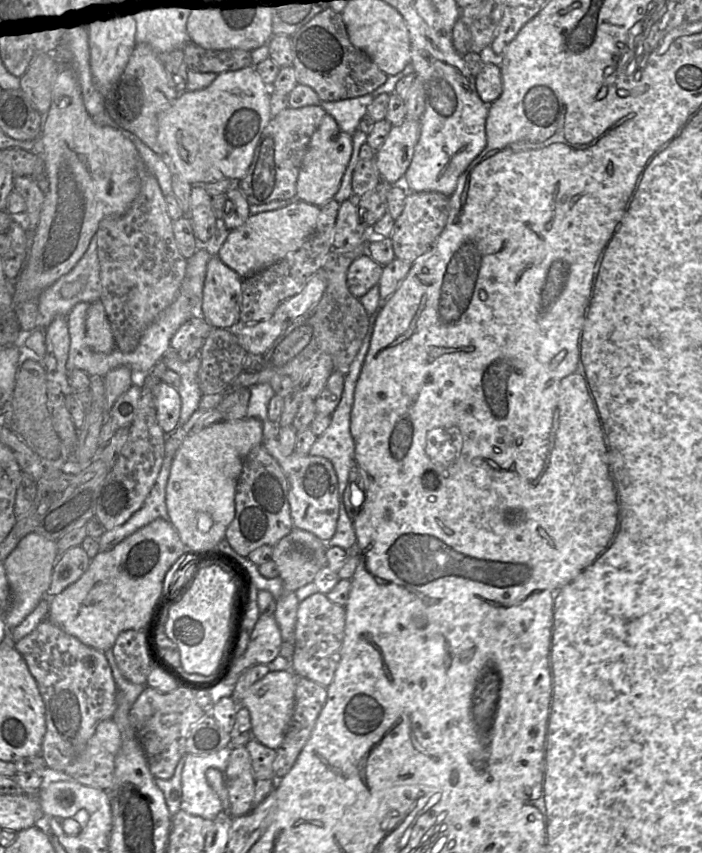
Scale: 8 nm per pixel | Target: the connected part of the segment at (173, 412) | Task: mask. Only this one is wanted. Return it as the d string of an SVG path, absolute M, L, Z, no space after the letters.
M161 381L153 387L156 417L165 434L172 433L179 426L181 397L176 388Z

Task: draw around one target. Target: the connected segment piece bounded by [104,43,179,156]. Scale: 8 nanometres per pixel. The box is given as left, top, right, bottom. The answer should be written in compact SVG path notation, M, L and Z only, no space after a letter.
M139 43L134 47L115 87L104 97L104 108L117 128L139 138L157 155L162 156L163 151L158 141L158 117L178 96L163 62L150 46Z

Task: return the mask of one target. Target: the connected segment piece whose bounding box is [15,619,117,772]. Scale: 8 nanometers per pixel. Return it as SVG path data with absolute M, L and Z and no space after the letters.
M48 619L43 620L34 631L16 642L15 649L27 663L45 705L46 732L42 741L41 756L49 768L64 772L94 734L97 724L102 720L112 719L116 711L117 687L111 667L104 652L83 644Z

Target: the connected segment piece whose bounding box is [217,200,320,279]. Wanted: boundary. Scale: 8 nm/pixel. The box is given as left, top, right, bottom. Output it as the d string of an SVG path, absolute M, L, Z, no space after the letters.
M297 200L277 210L250 215L242 226L228 233L217 247L217 256L242 279L247 278L298 250L314 233L319 213L320 207Z

